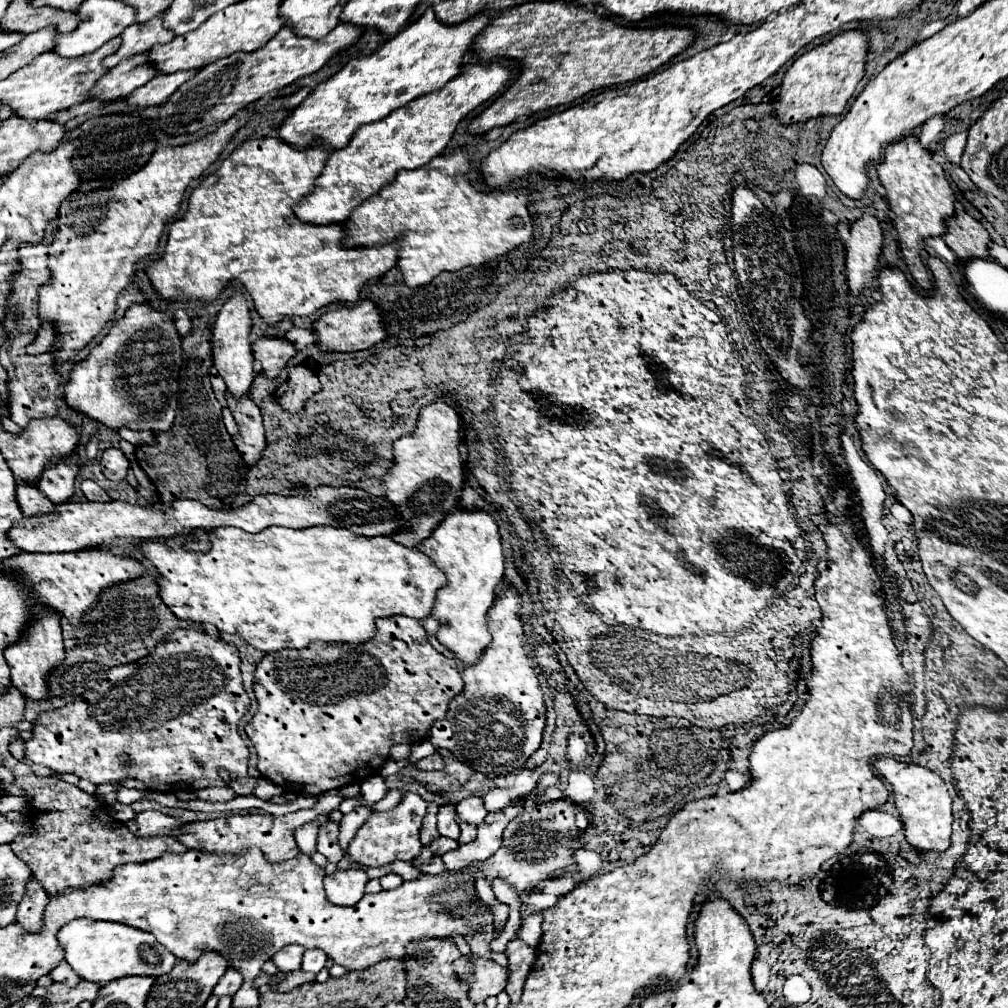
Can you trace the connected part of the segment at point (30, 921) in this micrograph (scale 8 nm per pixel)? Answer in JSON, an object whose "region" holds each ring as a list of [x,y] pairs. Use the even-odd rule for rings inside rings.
{"region":[[[29,880],[25,896],[19,902],[17,924],[21,924],[23,930],[29,934],[37,934],[43,926],[43,912],[45,912],[47,902],[49,902],[49,898],[47,898],[45,890],[39,886],[39,882]]]}

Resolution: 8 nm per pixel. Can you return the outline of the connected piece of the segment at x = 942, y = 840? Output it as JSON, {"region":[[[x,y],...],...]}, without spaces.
{"region":[[[879,758],[875,766],[879,774],[887,778],[889,784],[893,786],[895,806],[901,816],[901,822],[905,824],[907,842],[919,850],[933,850],[933,852],[947,850],[953,816],[951,816],[951,796],[941,776],[937,776],[925,766],[905,764],[893,758]]]}

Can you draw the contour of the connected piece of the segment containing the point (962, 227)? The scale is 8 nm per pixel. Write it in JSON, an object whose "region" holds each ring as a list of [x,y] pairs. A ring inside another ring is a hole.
{"region":[[[957,212],[947,220],[947,232],[943,234],[943,242],[961,258],[989,258],[987,244],[991,242],[989,232],[967,212]]]}

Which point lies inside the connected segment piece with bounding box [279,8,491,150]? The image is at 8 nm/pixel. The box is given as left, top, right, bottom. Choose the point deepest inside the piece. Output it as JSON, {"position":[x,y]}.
{"position":[424,56]}

